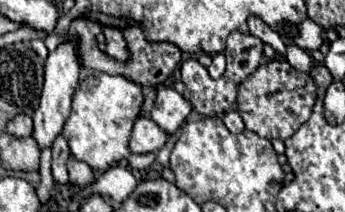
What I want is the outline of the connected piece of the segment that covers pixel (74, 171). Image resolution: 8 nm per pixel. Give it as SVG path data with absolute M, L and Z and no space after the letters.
M70 157L66 165L68 165L68 175L70 175L70 181L68 181L70 187L86 187L94 181L92 169L84 165L82 161L76 161L74 157Z

